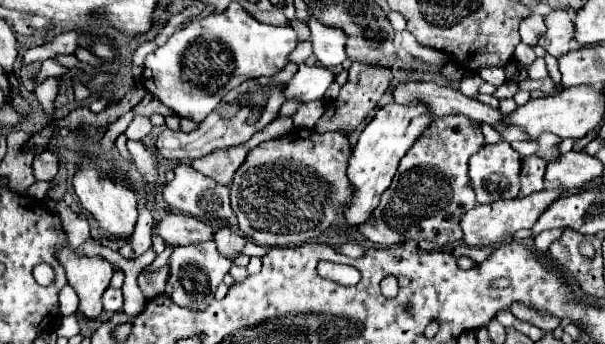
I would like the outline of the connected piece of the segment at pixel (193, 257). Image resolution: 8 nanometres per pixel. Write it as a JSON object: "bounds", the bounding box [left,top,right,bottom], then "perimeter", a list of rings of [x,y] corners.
{"bounds":[168,241,232,309],"perimeter":[[[204,241],[204,243],[196,243],[188,247],[176,247],[172,251],[168,267],[170,267],[168,283],[172,285],[172,293],[170,293],[172,301],[186,309],[204,309],[214,299],[216,287],[222,283],[224,275],[230,271],[232,261],[222,257],[216,251],[214,241]]]}

